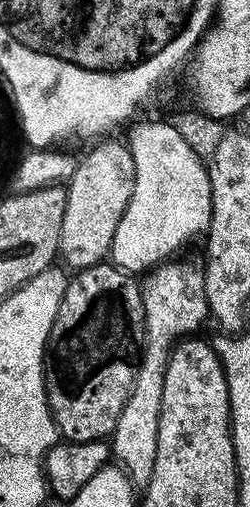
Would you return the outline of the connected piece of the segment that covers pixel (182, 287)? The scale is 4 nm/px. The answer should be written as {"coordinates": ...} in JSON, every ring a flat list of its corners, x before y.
{"coordinates":[[159,263,145,276,142,287,142,308,146,318,146,337,142,358,138,360,138,372,124,409,114,426,112,455,117,466,130,476,135,488,145,488,156,465,156,441,160,425,160,409,164,397,164,373,170,353,181,340,193,336,210,315,206,300,206,273,194,263]]}

